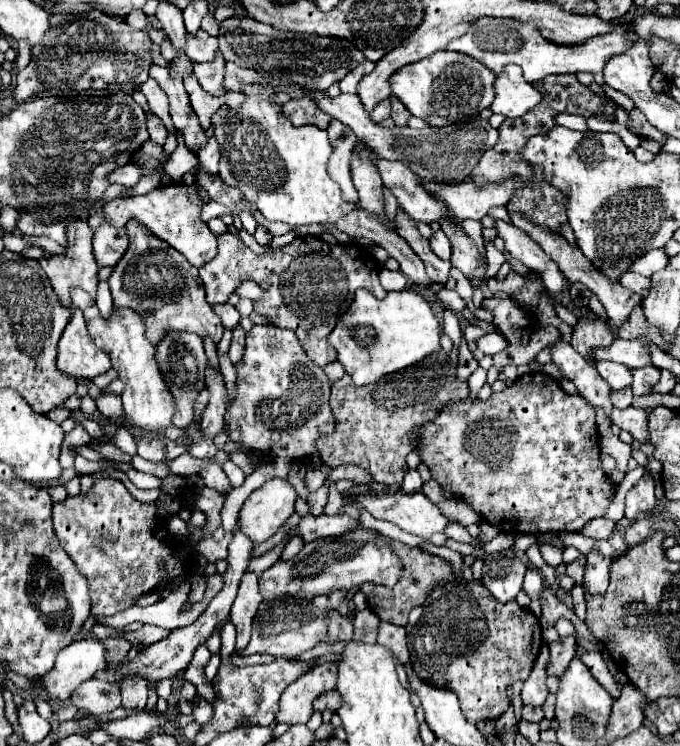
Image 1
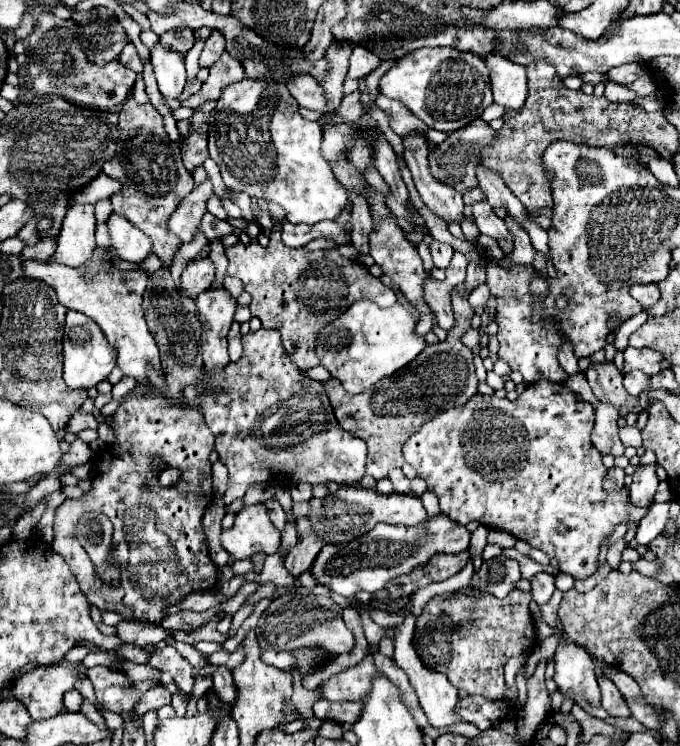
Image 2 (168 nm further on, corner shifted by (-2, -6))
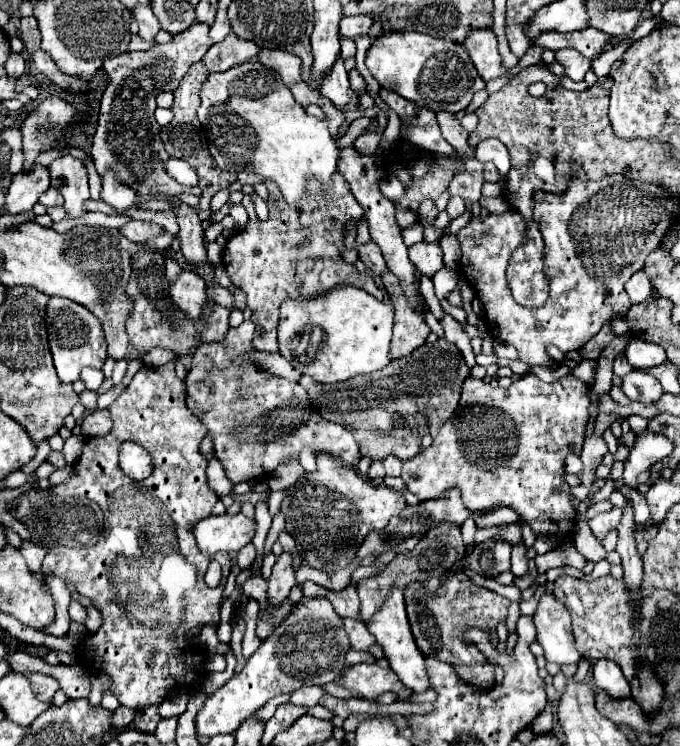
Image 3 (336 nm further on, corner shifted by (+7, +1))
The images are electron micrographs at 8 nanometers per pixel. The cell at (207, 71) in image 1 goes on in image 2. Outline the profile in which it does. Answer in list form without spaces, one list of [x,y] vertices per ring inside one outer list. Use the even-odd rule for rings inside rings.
[[[212,29],[212,35],[206,39],[204,51],[200,55],[200,67],[212,67],[224,53],[224,37],[216,29]]]

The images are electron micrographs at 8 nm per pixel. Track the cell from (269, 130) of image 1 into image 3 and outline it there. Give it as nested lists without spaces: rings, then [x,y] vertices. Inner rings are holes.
[[[257,60],[233,66],[227,72],[209,74],[201,88],[201,106],[197,110],[197,116],[207,134],[209,152],[221,170],[253,170],[257,174],[263,174],[265,178],[271,178],[277,182],[283,198],[289,204],[297,204],[303,198],[307,176],[317,176],[327,184],[331,180],[331,174],[337,170],[339,148],[331,138],[327,120],[309,116],[305,108],[295,102],[281,76],[277,72],[271,72],[271,68],[263,68],[263,64]]]

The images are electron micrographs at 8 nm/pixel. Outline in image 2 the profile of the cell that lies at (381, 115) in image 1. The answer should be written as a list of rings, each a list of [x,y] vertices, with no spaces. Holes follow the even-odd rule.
[[[380,95],[380,99],[376,99],[376,105],[388,115],[390,129],[394,133],[398,133],[400,137],[402,137],[404,131],[422,131],[422,133],[426,133],[428,127],[424,127],[424,123],[420,123],[414,115],[408,115],[408,111],[404,111],[402,103],[396,103],[396,101]]]

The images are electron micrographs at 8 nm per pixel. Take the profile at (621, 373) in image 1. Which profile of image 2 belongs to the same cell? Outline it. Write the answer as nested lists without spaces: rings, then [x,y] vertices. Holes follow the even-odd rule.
[[[630,371],[624,375],[624,389],[630,395],[640,395],[640,391],[644,391],[644,387],[648,387],[648,375],[644,375],[642,371]]]

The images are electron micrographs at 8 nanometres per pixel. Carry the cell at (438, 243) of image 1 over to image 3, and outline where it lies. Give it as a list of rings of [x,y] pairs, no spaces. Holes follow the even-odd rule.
[[[425,240],[409,248],[409,258],[415,264],[415,268],[421,272],[421,276],[427,276],[427,278],[433,278],[433,274],[445,266],[441,246],[429,244]]]

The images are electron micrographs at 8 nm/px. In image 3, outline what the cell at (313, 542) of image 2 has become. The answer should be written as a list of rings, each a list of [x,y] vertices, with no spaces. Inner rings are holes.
[[[281,554],[277,558],[277,564],[275,564],[271,580],[269,580],[269,590],[267,590],[269,602],[273,606],[281,606],[281,602],[289,596],[289,592],[295,584],[297,582],[295,582],[295,574],[293,574],[293,568],[291,568],[291,556]]]

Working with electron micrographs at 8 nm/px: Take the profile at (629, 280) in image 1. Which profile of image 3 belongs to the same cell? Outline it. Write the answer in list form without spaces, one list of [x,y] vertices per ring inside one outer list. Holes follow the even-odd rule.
[[[639,270],[639,272],[635,272],[635,274],[627,280],[625,290],[627,290],[627,294],[629,294],[629,298],[631,298],[633,304],[635,304],[635,302],[643,302],[643,300],[647,300],[647,298],[651,296],[651,282],[647,280],[645,272]]]

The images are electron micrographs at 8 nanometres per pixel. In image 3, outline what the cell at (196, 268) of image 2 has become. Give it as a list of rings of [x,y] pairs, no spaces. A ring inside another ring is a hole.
[[[181,272],[177,282],[169,288],[169,296],[187,318],[197,320],[203,314],[203,304],[207,302],[205,282],[193,272]]]

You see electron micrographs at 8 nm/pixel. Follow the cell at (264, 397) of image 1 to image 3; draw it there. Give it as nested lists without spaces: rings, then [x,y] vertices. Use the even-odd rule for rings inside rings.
[[[253,322],[229,328],[221,342],[201,344],[193,354],[187,376],[187,406],[209,428],[219,462],[233,484],[249,482],[271,474],[279,464],[297,458],[307,446],[313,452],[329,452],[347,466],[359,464],[359,446],[351,430],[331,424],[313,412],[305,388],[273,376],[261,366],[245,362],[245,354],[253,350]]]

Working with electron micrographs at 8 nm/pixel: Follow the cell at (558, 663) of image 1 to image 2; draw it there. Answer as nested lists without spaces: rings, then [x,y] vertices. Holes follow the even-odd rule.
[[[556,589],[552,597],[550,598],[550,601],[547,604],[541,605],[539,607],[543,616],[543,620],[547,624],[549,624],[552,627],[552,629],[554,629],[554,635],[556,635],[556,637],[560,639],[560,643],[562,643],[562,641],[566,639],[566,635],[564,635],[564,633],[558,633],[558,629],[556,628],[554,619],[557,618],[557,611],[558,611],[562,596],[563,596],[563,593],[558,589]]]

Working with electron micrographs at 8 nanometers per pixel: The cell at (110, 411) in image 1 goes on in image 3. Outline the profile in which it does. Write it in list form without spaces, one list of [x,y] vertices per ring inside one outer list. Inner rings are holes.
[[[83,368],[83,372],[81,372],[81,380],[85,382],[85,386],[87,386],[87,390],[97,390],[99,386],[101,386],[101,382],[103,382],[103,372],[101,370],[91,370],[91,368]]]

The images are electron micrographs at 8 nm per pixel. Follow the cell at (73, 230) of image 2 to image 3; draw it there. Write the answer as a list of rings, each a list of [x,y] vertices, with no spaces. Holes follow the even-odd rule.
[[[61,154],[59,158],[53,160],[49,172],[51,172],[51,186],[57,188],[65,198],[63,208],[67,210],[69,218],[87,214],[83,210],[83,204],[89,198],[89,186],[83,162],[71,154]]]

